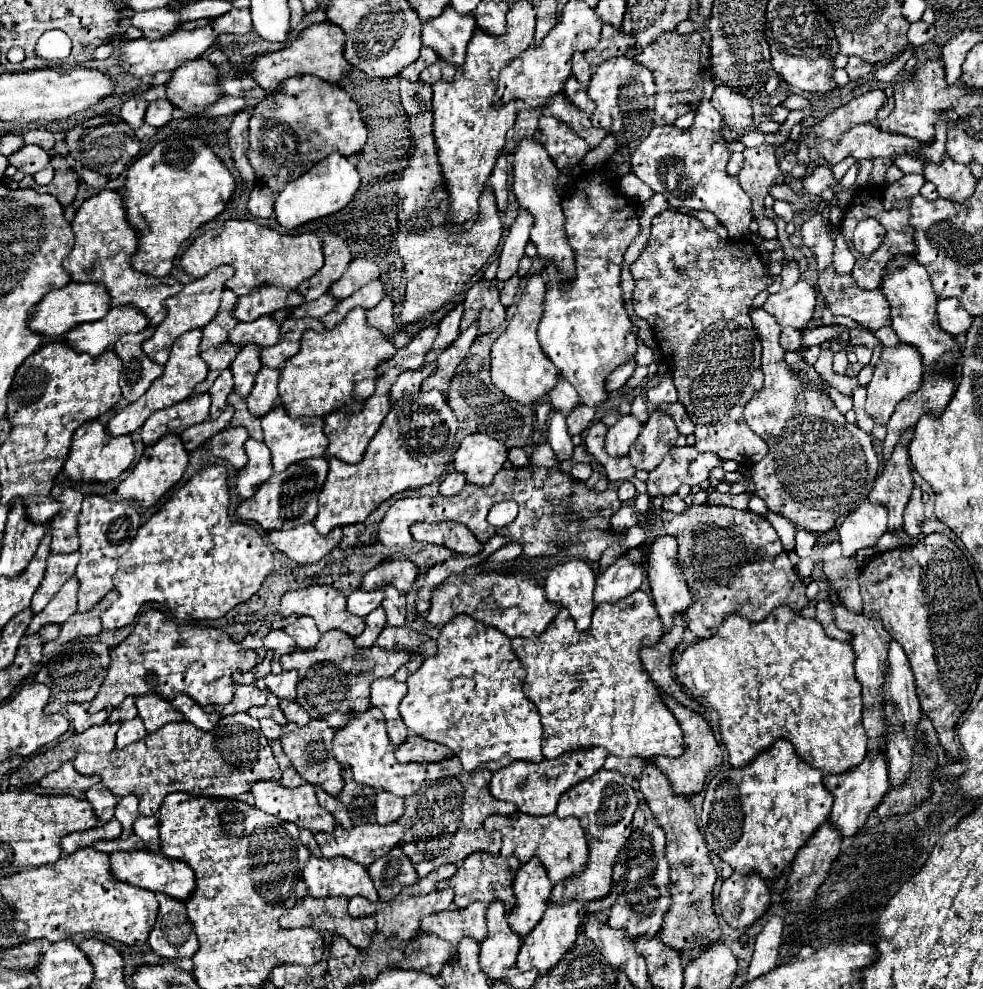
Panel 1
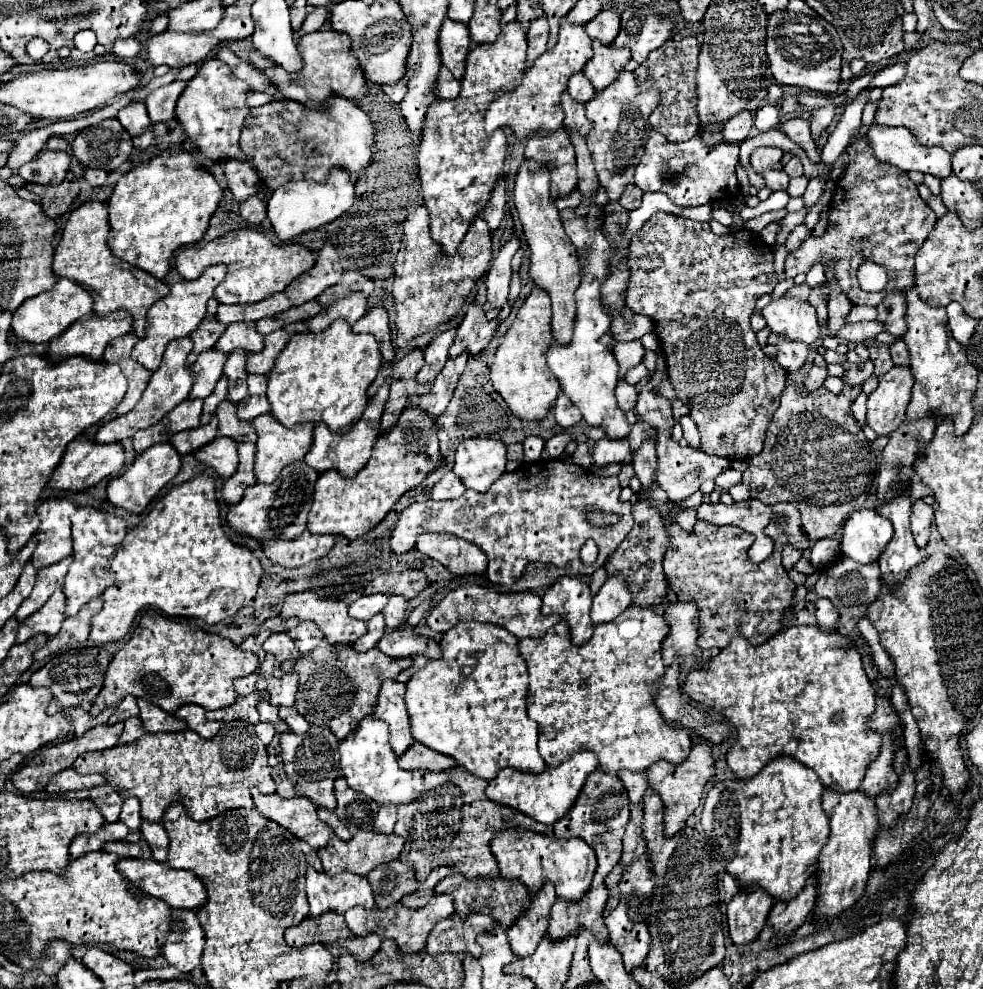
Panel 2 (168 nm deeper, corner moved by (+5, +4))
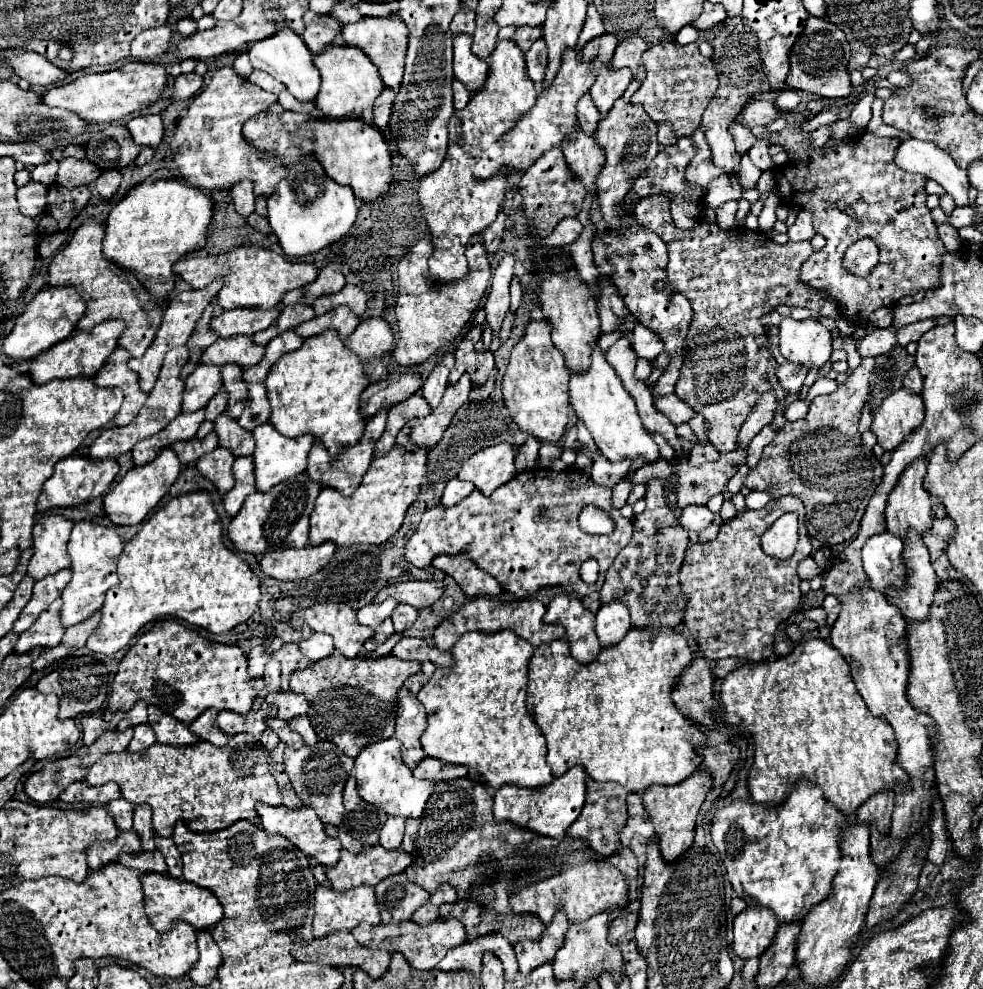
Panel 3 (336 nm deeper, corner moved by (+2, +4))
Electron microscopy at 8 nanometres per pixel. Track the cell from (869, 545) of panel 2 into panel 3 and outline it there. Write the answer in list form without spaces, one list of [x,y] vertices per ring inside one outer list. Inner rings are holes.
[[[889,535],[871,537],[863,547],[863,569],[873,589],[887,593],[889,589],[901,589],[905,585],[905,561],[903,541]]]

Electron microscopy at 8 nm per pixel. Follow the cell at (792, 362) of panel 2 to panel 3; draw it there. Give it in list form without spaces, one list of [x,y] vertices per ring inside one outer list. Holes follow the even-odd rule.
[[[779,365],[775,369],[775,375],[779,379],[779,383],[783,385],[783,389],[791,395],[797,395],[803,387],[803,381],[805,381],[805,375],[807,375],[807,369],[801,369],[799,365]]]

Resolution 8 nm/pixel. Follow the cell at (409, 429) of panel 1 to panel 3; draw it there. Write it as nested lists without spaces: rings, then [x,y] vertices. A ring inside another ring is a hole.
[[[393,447],[385,457],[375,457],[369,471],[363,477],[363,485],[353,493],[353,497],[341,497],[335,489],[321,489],[315,509],[311,513],[309,545],[335,543],[339,547],[349,547],[357,543],[381,545],[393,537],[403,525],[407,509],[419,495],[421,481],[427,469],[427,453],[401,453]]]

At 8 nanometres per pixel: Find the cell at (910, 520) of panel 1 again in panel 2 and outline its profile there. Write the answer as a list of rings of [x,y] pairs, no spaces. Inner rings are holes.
[[[922,499],[914,501],[912,505],[912,533],[916,539],[918,547],[924,547],[930,541],[930,525],[932,525],[932,515],[934,515],[934,507],[924,503]]]

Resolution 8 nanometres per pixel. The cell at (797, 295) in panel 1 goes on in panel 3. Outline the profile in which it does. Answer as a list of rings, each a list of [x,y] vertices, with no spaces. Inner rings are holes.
[[[785,317],[779,325],[779,349],[781,355],[797,365],[809,367],[809,369],[821,369],[831,361],[831,353],[833,353],[833,337],[831,333],[817,321],[817,319],[805,319],[805,321],[795,321],[791,317]]]

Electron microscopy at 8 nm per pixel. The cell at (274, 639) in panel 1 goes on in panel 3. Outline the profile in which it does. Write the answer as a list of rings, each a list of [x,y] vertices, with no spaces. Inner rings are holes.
[[[283,643],[283,647],[279,651],[273,653],[273,657],[281,663],[283,667],[283,675],[281,675],[281,689],[287,691],[289,689],[289,675],[293,671],[299,669],[307,669],[311,665],[311,661],[299,651],[297,643]]]

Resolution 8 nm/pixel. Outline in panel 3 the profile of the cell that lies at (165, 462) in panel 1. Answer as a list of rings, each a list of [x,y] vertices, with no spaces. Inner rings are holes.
[[[171,449],[161,451],[155,461],[151,461],[143,467],[129,469],[127,475],[113,487],[113,491],[103,497],[105,515],[111,519],[113,525],[137,525],[137,523],[145,521],[147,515],[153,511],[153,507],[161,501],[161,497],[165,493],[169,493],[169,487],[179,477],[179,471],[181,471],[179,457]]]

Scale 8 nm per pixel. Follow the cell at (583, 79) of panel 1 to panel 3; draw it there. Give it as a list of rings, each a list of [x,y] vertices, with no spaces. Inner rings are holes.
[[[585,93],[585,97],[581,97],[577,109],[579,109],[579,127],[581,127],[581,131],[587,133],[587,135],[595,135],[597,125],[601,121],[601,113],[597,113],[597,107],[593,105],[589,93]]]

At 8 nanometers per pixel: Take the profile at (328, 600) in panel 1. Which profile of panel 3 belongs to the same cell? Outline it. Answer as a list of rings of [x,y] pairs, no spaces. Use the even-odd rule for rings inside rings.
[[[321,603],[293,613],[291,617],[293,629],[299,631],[305,623],[313,631],[331,635],[335,641],[335,649],[349,659],[357,657],[363,643],[371,639],[375,633],[373,629],[361,625],[357,621],[355,611],[345,603]]]

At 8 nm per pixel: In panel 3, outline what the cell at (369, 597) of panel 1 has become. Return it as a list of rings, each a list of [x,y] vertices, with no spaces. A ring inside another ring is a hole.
[[[387,599],[387,601],[383,601],[381,605],[371,603],[371,605],[365,605],[363,609],[357,611],[357,619],[361,621],[361,625],[377,627],[377,625],[381,625],[387,617],[391,617],[391,613],[393,613],[395,607],[397,607],[397,601],[393,601],[393,599]]]

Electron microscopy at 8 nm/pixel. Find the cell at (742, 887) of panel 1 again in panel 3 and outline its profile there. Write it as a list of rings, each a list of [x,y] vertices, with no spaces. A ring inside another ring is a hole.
[[[747,907],[743,913],[735,917],[735,939],[733,951],[743,961],[751,957],[761,957],[765,949],[773,943],[775,933],[779,929],[777,919],[771,909],[765,907]]]

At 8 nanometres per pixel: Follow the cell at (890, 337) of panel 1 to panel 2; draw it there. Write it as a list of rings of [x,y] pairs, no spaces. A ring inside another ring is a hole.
[[[898,337],[890,347],[890,355],[892,355],[892,361],[894,365],[908,365],[910,361],[910,355],[908,355],[908,349],[906,349],[906,343]]]

